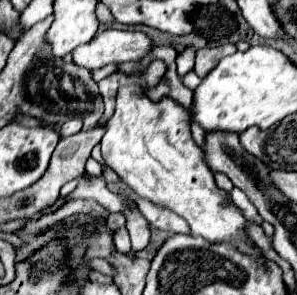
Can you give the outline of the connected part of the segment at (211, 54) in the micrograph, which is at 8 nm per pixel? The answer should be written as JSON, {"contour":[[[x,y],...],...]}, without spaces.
{"contour":[[[225,44],[225,46],[217,46],[217,48],[201,48],[201,50],[197,50],[193,70],[197,72],[199,78],[205,78],[221,58],[235,54],[235,52],[237,52],[235,44]]]}

